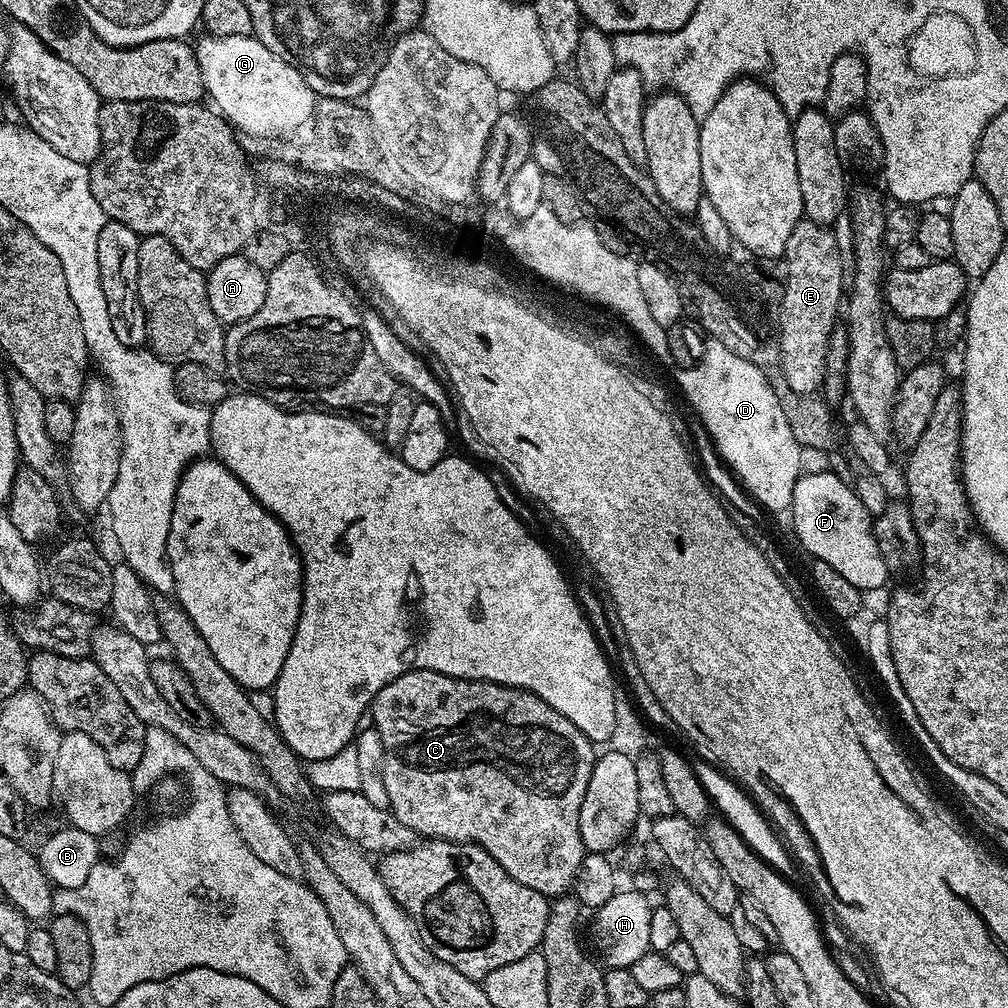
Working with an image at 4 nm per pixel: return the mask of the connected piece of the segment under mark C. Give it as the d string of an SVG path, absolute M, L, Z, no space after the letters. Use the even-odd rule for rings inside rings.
M410 670L378 690L370 705L370 724L382 738L386 794L390 794L388 808L396 815L398 822L402 822L402 826L410 826L410 830L414 830L420 838L453 840L482 846L498 862L498 866L502 866L502 870L506 870L506 874L514 878L514 882L522 882L522 886L530 886L530 890L538 890L538 894L543 896L562 896L573 887L576 871L586 854L579 834L579 811L582 809L583 795L590 783L598 752L592 740L586 738L586 734L582 734L582 730L578 730L578 726L574 726L570 718L558 714L554 706L542 702L542 698L538 698L533 692L521 692L518 688L485 680L454 678L438 674L434 670Z

